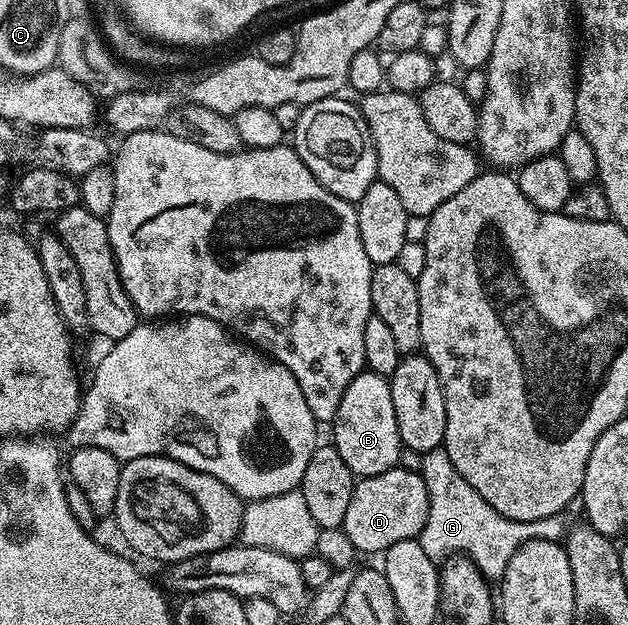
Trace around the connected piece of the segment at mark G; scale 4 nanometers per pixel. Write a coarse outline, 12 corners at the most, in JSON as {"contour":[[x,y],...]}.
{"contour":[[442,447],[418,473],[429,515],[417,539],[436,563],[470,559],[502,579],[517,547],[559,541],[562,516],[493,511]]}

